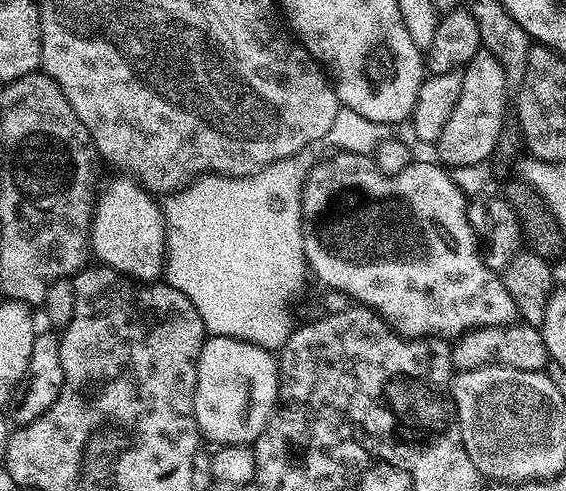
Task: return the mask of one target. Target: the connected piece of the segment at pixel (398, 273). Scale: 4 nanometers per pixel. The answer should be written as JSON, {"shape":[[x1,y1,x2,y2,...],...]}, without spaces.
{"shape":[[339,151,338,156,318,164,307,171,302,185,302,237,304,238,304,254,311,273,314,272,326,283,327,289,342,291,351,301,367,308,373,308,394,331,407,338,457,338,472,328,484,326,500,326,515,323,518,311,512,302,512,294,504,286,501,275,483,263,480,255,480,245,475,237,470,222,466,217,468,207,467,197,458,189,445,167,434,164,418,164,412,162,400,174,388,175,379,170,377,163,369,155]]}

